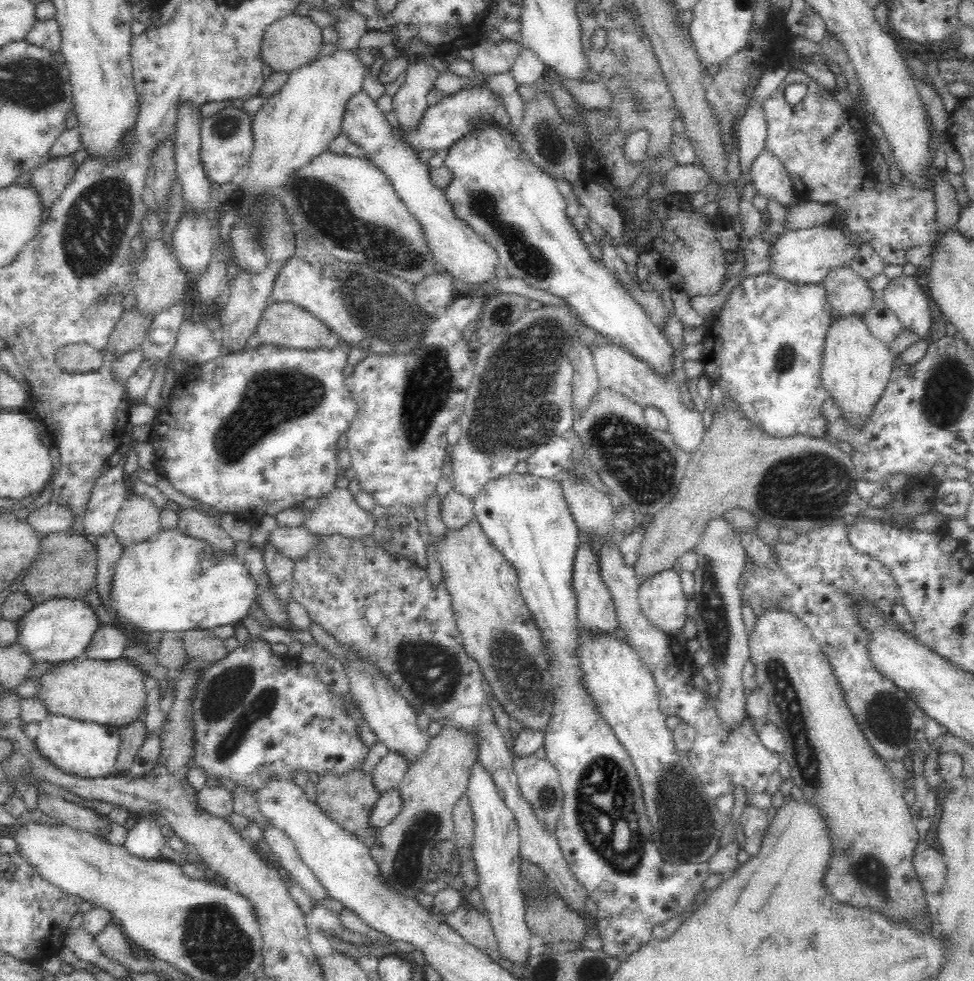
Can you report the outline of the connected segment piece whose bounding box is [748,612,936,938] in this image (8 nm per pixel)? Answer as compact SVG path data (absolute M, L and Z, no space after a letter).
M768 612L765 618L757 620L748 644L757 686L765 689L769 696L769 721L782 730L787 745L781 757L790 766L794 786L801 786L804 795L814 799L828 817L835 856L826 874L826 883L834 897L856 908L868 908L892 924L913 930L919 938L935 932L936 924L930 920L926 889L922 887L914 868L917 845L923 836L913 823L908 804L902 797L902 784L894 782L884 761L870 749L858 729L841 690L831 676L830 667L819 656L813 633L792 613Z

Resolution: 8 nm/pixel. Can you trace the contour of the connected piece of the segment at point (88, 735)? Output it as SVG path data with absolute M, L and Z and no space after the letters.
M48 713L48 716L40 720L37 725L35 748L40 756L52 767L58 768L58 771L80 779L98 779L102 776L117 774L116 758L121 744L118 726L75 720L52 713Z

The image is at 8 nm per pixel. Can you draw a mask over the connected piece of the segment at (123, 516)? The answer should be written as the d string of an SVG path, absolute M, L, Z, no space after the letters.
M130 491L121 502L111 529L123 546L134 544L162 530L160 514L161 509L152 499Z

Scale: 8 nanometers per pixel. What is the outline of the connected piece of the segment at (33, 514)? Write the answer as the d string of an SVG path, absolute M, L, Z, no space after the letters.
M51 499L46 504L30 510L25 522L41 536L70 527L73 514L70 506Z

